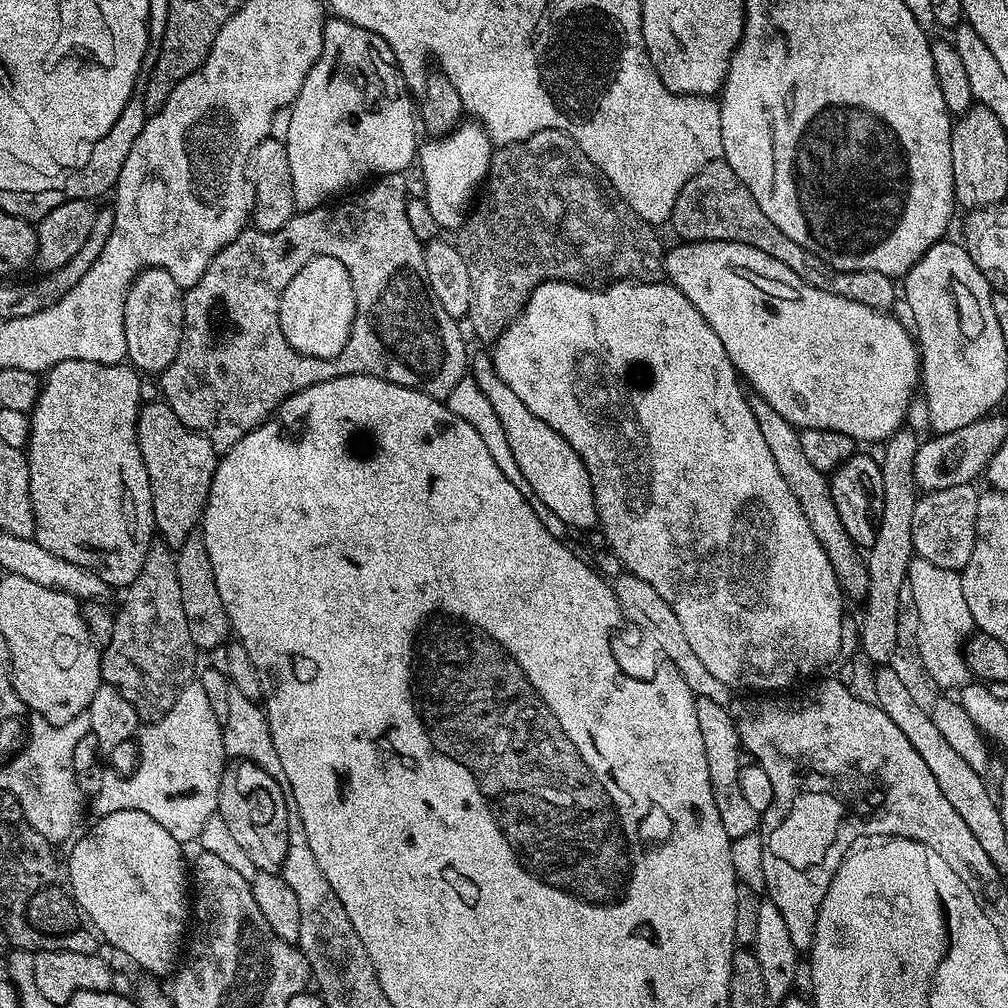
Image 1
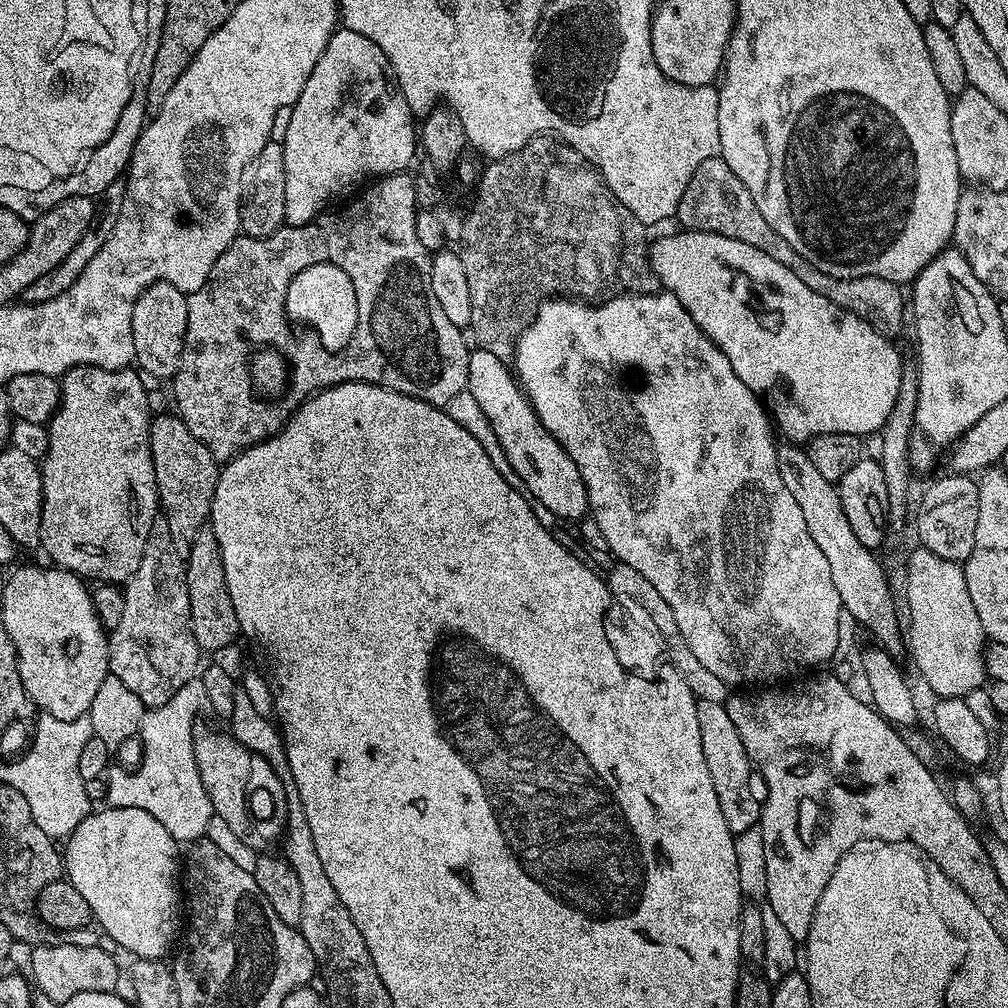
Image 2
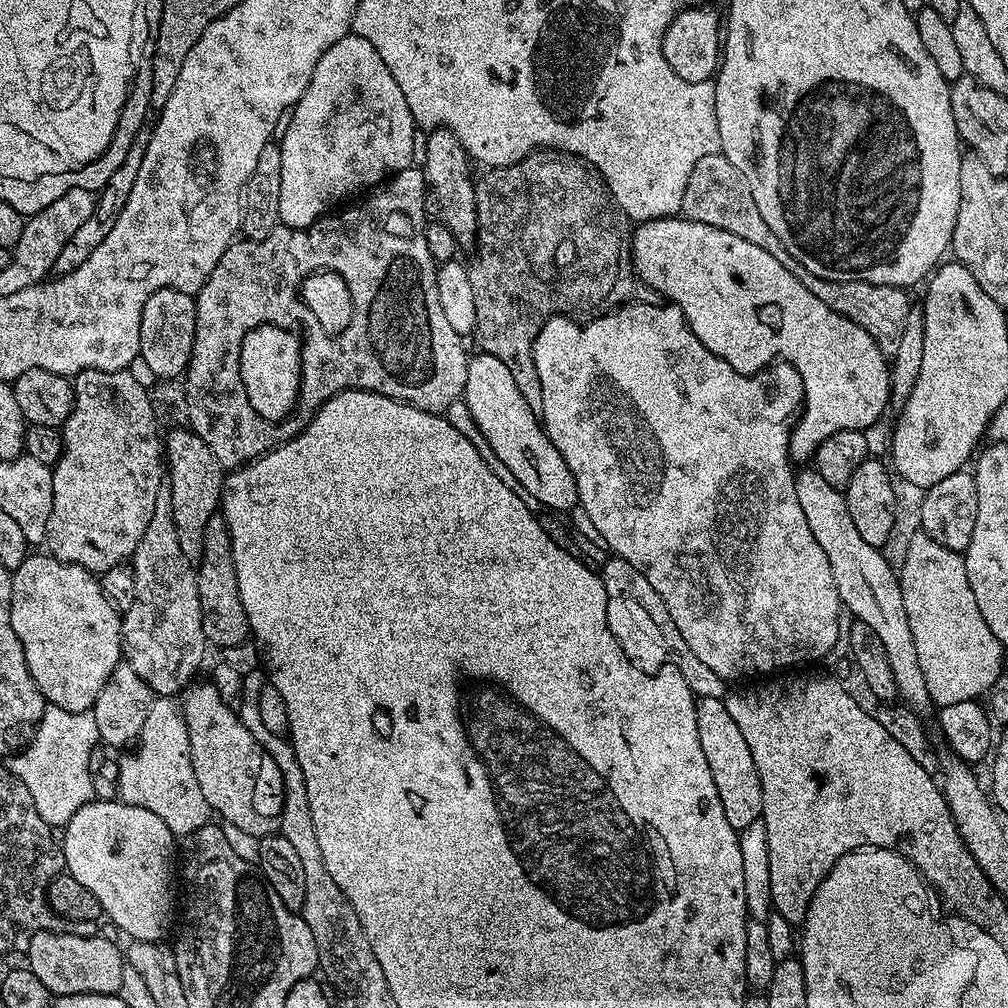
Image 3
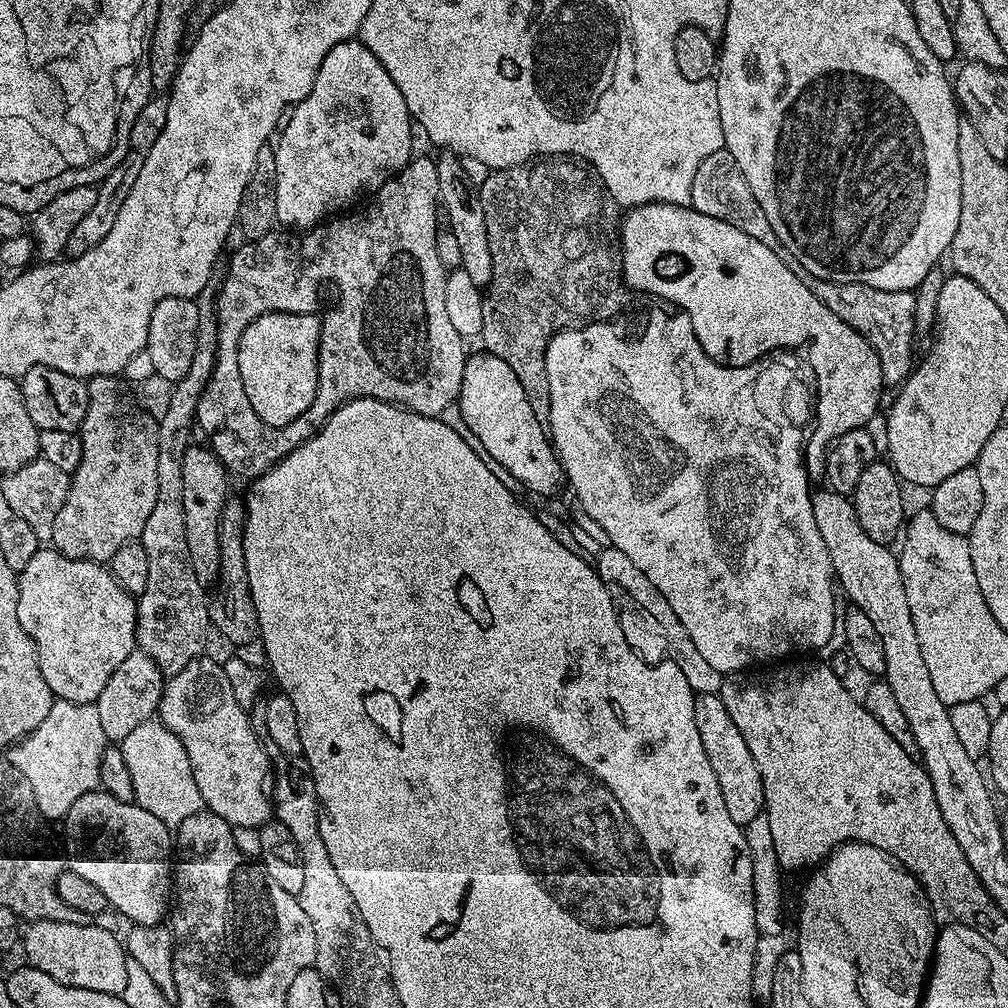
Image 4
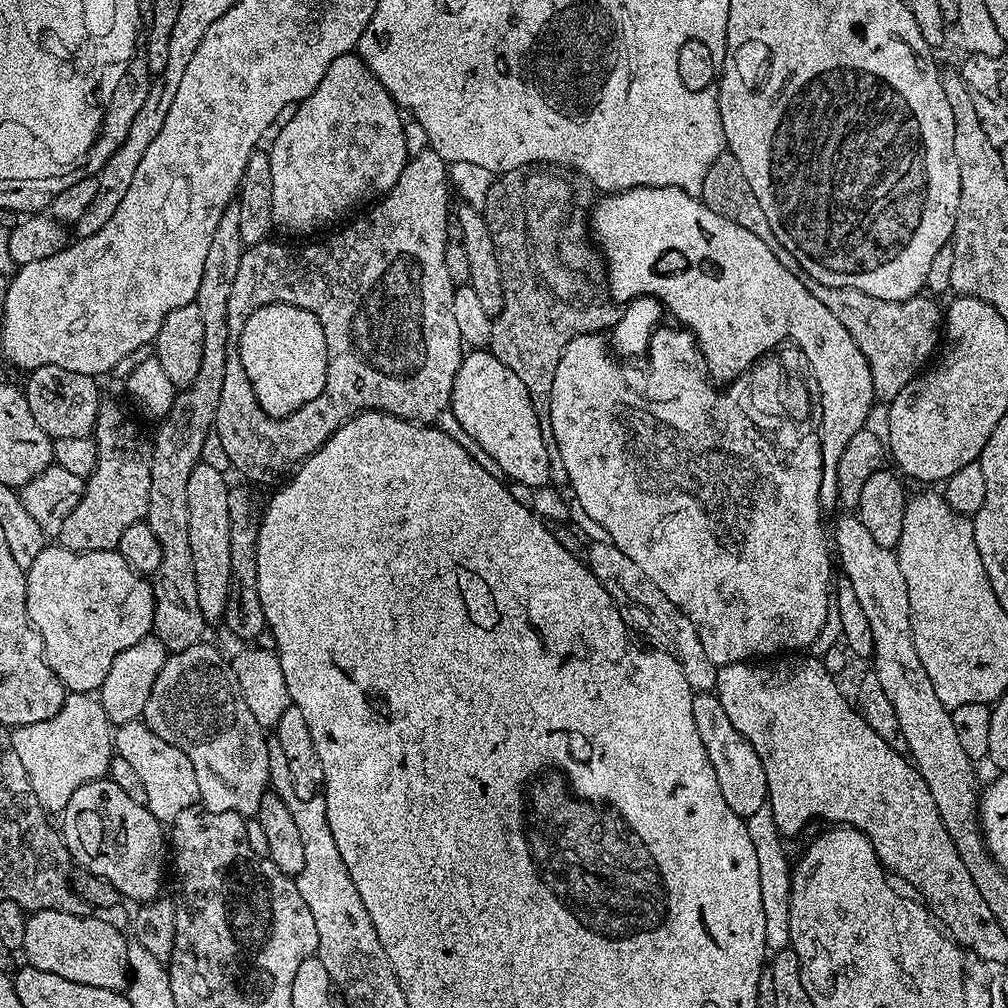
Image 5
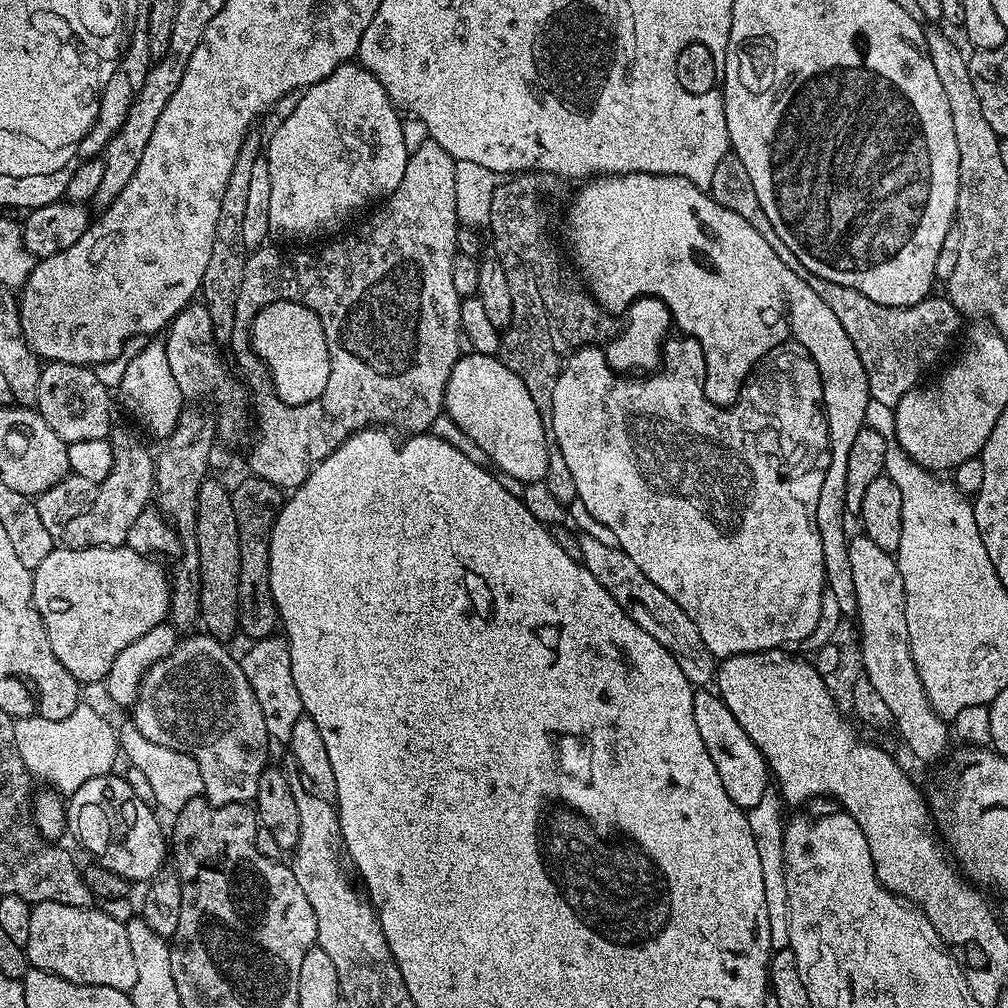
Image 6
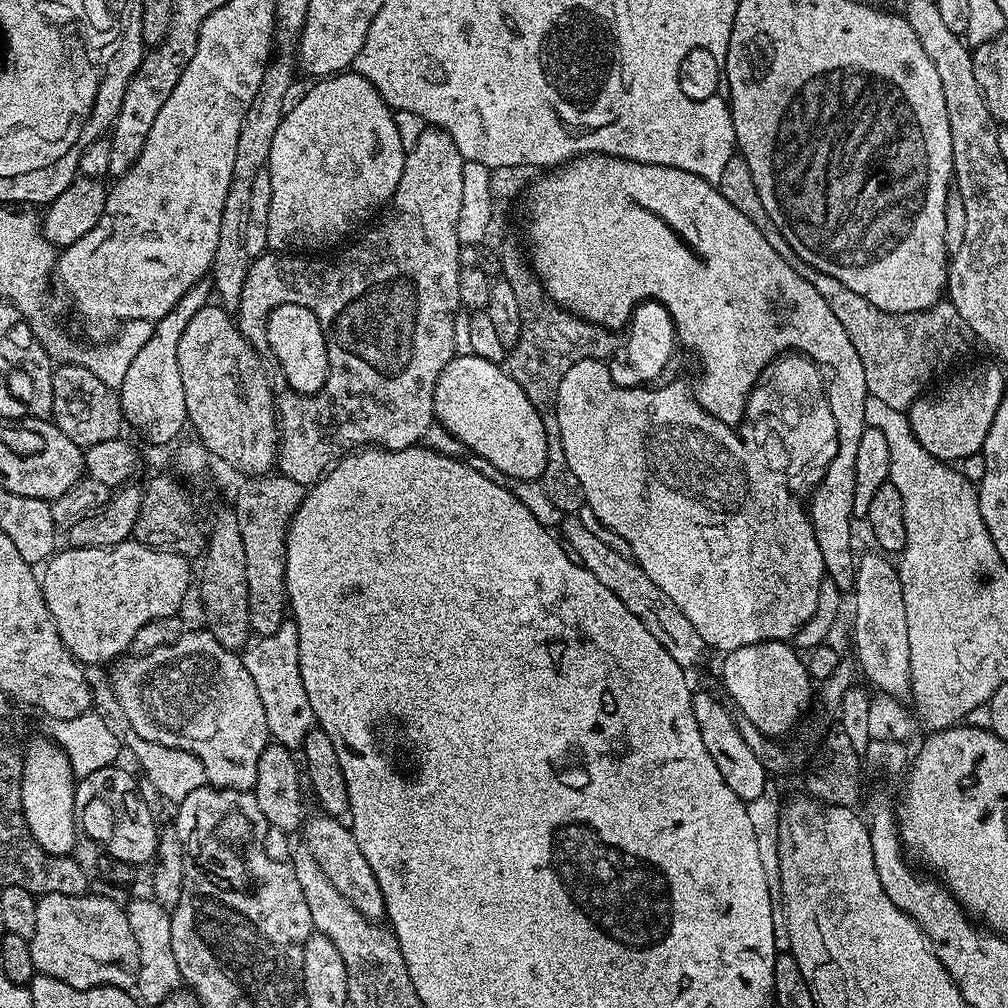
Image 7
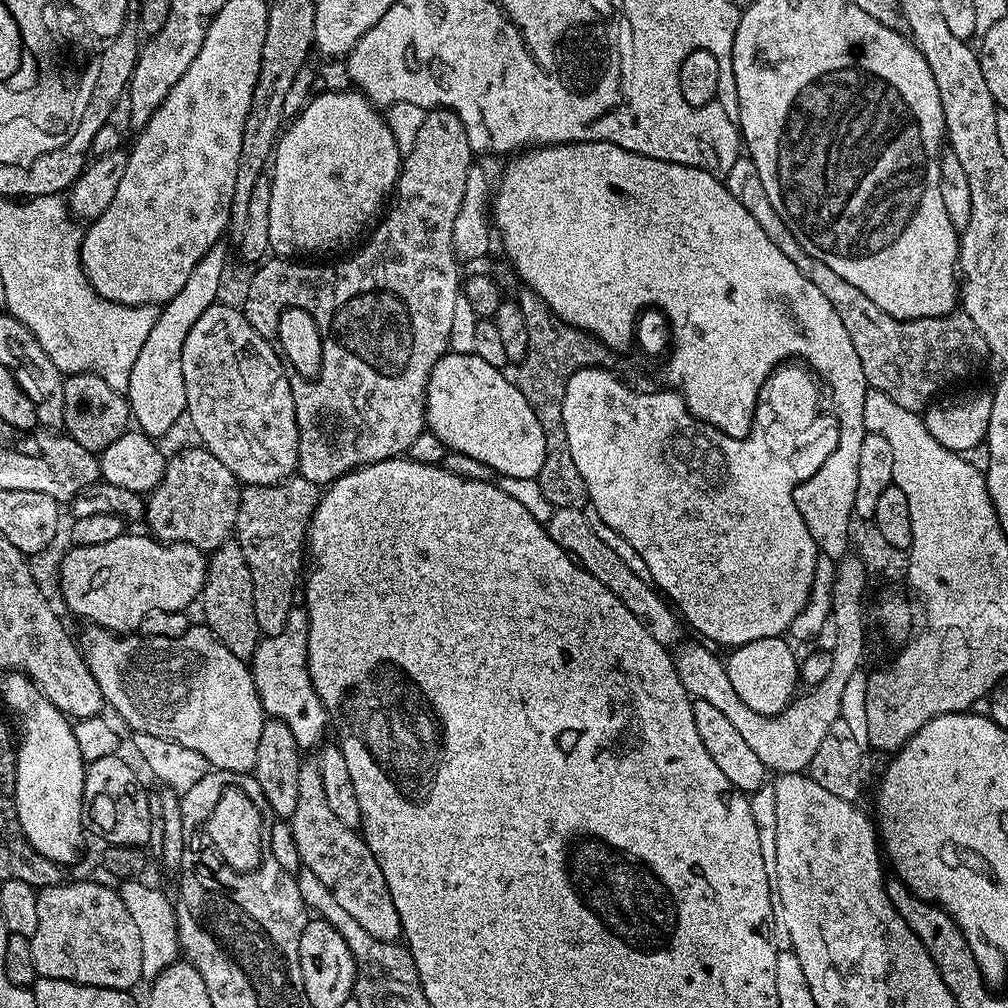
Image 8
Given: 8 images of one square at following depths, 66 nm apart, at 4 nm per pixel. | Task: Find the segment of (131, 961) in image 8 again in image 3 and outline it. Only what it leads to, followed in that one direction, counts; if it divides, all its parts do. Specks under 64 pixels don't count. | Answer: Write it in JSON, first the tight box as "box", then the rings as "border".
{"box":[26,932,126,996],"border":[[[34,932],[28,939],[28,960],[26,967],[46,986],[53,996],[74,994],[102,994],[115,996],[122,986],[122,968],[126,963],[119,948],[103,934],[79,936],[69,932]]]}

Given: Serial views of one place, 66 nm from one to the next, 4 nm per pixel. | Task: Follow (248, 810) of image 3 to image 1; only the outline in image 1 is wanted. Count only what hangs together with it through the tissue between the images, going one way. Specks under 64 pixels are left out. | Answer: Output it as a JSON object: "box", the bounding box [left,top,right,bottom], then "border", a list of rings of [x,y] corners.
{"box":[216,760,289,873],"border":[[[238,760],[225,767],[220,779],[216,811],[222,822],[226,822],[238,846],[246,850],[250,862],[254,862],[256,869],[261,872],[279,873],[284,867],[288,849],[289,803],[281,781],[266,774],[262,766],[249,760]]]}

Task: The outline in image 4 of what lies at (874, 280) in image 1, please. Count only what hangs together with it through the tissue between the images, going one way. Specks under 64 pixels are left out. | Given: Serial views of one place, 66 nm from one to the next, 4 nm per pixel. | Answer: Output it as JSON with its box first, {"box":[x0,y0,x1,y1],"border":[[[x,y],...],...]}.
{"box":[690,147,918,386],"border":[[[725,147],[719,148],[702,166],[698,166],[698,174],[694,174],[694,186],[690,190],[692,199],[691,207],[698,210],[700,214],[706,214],[710,218],[718,218],[722,222],[730,222],[742,234],[750,234],[750,238],[758,238],[762,246],[770,246],[806,286],[810,286],[813,294],[819,298],[846,326],[858,329],[870,342],[874,354],[878,354],[878,362],[882,366],[882,378],[885,385],[899,386],[912,375],[914,371],[914,359],[912,360],[912,351],[916,348],[916,331],[918,325],[915,320],[916,293],[895,292],[894,290],[878,290],[874,286],[865,284],[839,284],[826,278],[818,278],[818,274],[810,274],[786,246],[774,234],[770,226],[770,218],[766,218],[766,210],[758,206],[758,198],[754,198],[754,190],[750,190],[750,182],[746,182],[746,174],[734,162],[734,154],[730,154]]]}

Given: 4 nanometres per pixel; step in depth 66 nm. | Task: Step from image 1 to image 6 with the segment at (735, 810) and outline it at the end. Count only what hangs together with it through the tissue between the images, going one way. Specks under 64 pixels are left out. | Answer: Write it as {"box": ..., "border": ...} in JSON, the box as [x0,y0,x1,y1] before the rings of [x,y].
{"box":[692,691,770,810],"border":[[[693,691],[692,701],[694,723],[698,726],[698,734],[702,734],[706,754],[710,754],[714,766],[718,766],[718,778],[722,778],[722,786],[726,786],[726,794],[730,794],[730,802],[745,810],[758,806],[762,794],[770,786],[770,773],[764,755],[758,750],[758,746],[754,746],[746,730],[738,726],[738,718],[730,714],[730,706],[726,706],[726,702],[715,691]]]}

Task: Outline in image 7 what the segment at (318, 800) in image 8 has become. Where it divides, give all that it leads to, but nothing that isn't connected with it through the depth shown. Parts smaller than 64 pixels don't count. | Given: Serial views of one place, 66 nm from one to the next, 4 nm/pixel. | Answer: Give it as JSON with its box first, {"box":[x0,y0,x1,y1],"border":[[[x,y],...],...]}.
{"box":[307,814,385,922],"border":[[[327,814],[317,815],[317,820],[312,825],[309,823],[307,851],[312,853],[313,858],[322,866],[322,874],[334,882],[334,890],[342,894],[367,920],[380,922],[385,919],[384,899],[382,890],[378,890],[378,878],[370,870],[370,862],[362,858],[362,850],[358,850],[358,842],[354,842],[351,827],[344,828],[339,819],[333,818]]]}

